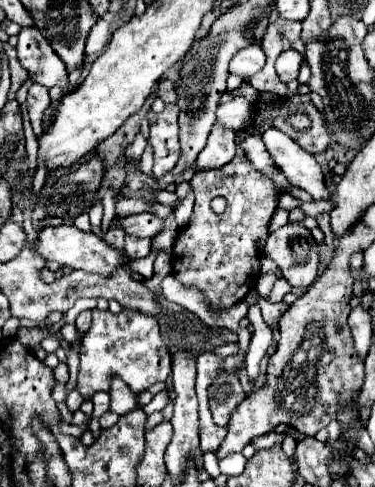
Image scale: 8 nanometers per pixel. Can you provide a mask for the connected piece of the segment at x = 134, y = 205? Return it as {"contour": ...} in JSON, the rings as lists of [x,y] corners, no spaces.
{"contour":[[[140,197],[116,199],[116,215],[120,215],[120,217],[126,217],[130,213],[144,213],[144,211],[156,213],[162,219],[170,215],[170,207],[160,205],[158,201],[146,201],[146,199],[140,199]]]}

